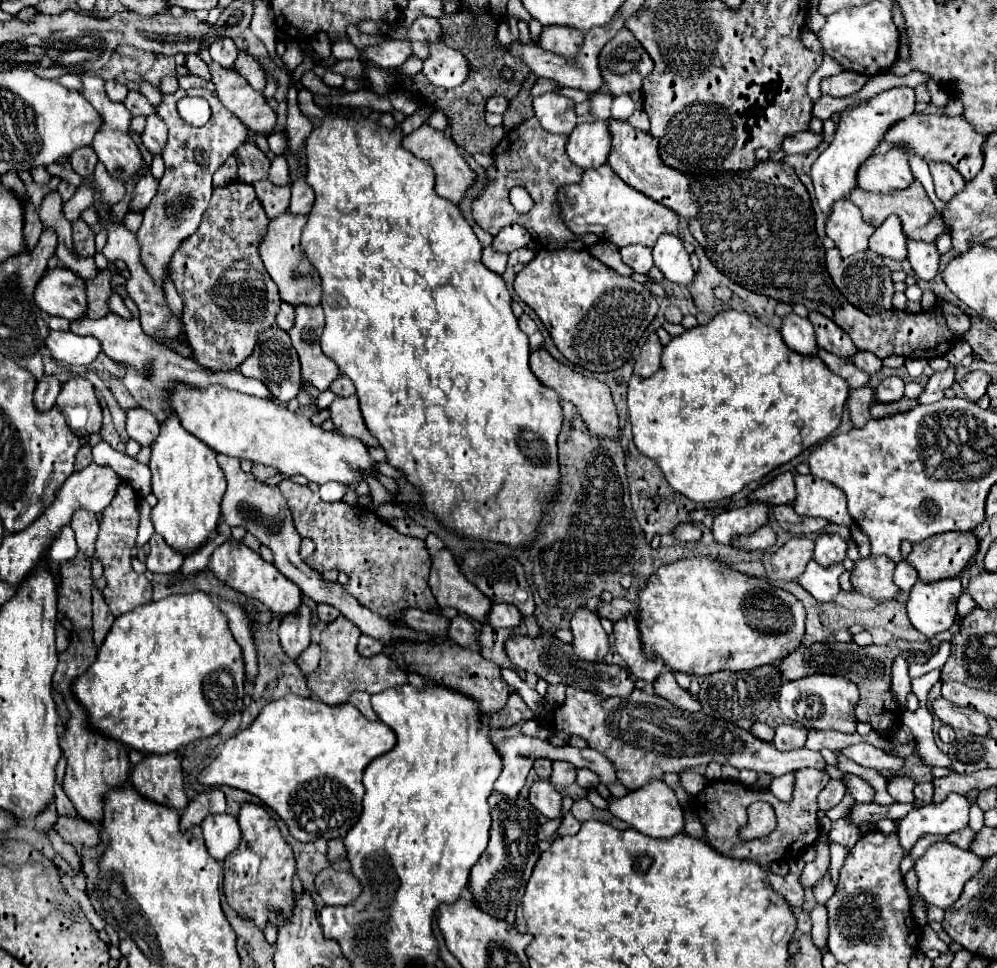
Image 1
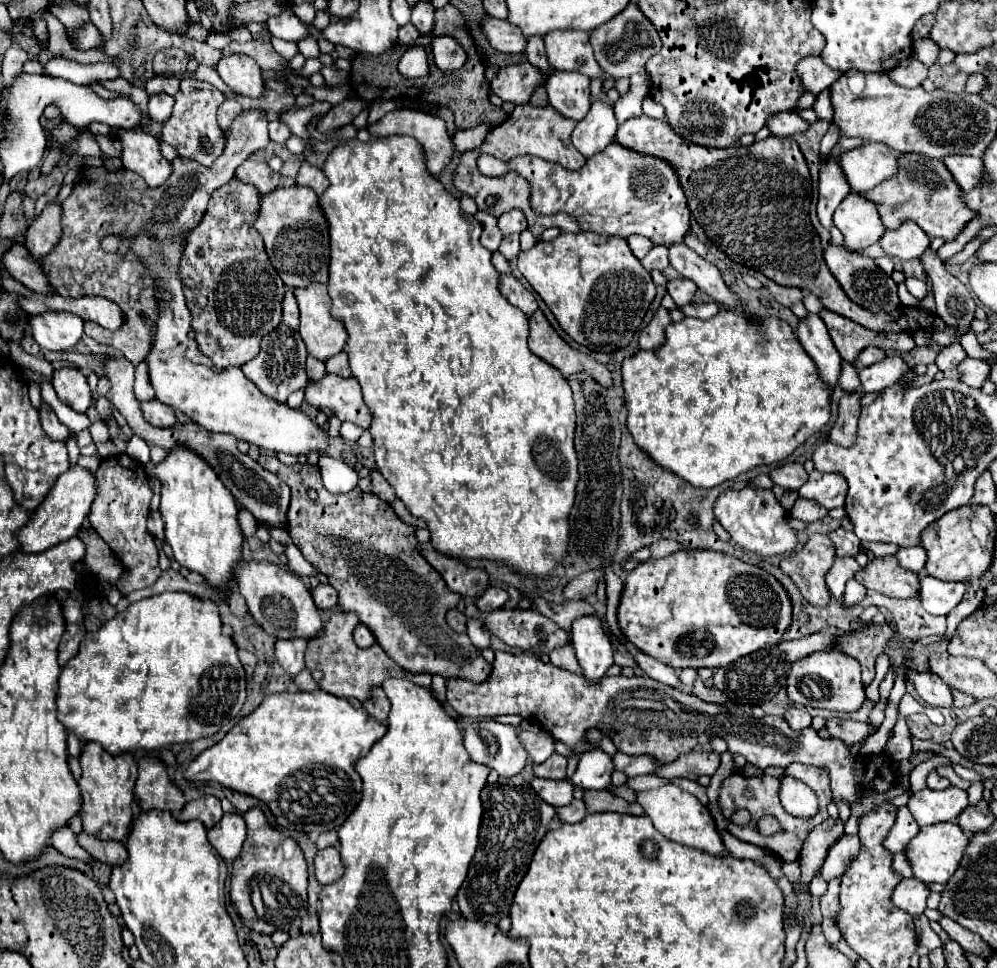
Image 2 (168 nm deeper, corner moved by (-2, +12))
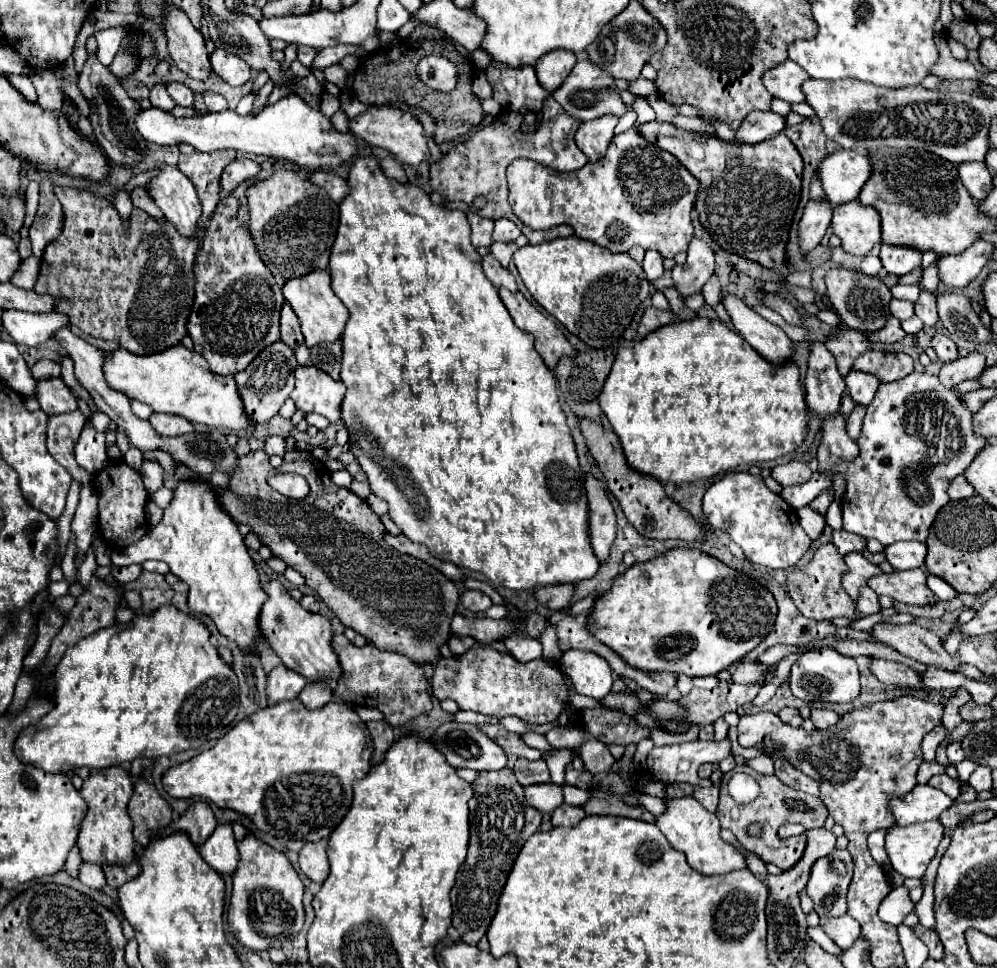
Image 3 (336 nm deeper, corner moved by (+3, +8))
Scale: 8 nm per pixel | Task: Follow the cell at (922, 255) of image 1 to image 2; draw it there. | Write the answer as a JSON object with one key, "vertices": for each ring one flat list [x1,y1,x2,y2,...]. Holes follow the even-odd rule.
{"vertices":[[927,248,921,254,921,264,933,284,937,316,949,326,969,326,975,314,971,290,947,272,943,260,933,248]]}

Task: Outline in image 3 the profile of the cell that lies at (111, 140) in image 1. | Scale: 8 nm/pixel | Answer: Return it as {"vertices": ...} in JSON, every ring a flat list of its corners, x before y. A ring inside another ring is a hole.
{"vertices":[[160,166,160,174,152,178,150,182,150,196,156,200,156,206,162,208,164,216,176,226,176,230,188,238,194,238,198,234,198,220,202,216,202,204,198,200,194,184,176,168,176,166]]}

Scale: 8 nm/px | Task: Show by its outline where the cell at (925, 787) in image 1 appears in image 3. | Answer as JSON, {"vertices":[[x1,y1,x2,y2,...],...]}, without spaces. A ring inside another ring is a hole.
{"vertices":[[936,774,936,776,932,776,930,778,930,782,928,782,930,786,934,786,934,788,940,788,942,792,946,792,952,800,956,800,958,796,960,796,960,792,962,792,962,786,964,784,968,784,968,782,962,782,962,780,956,780,956,778,950,778,948,774]]}

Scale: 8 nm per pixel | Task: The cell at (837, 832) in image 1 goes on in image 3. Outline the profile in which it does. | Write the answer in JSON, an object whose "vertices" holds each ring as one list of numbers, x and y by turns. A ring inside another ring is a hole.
{"vertices":[[832,850,812,866,806,892,818,916,846,914,846,892,852,880,852,856,848,850]]}

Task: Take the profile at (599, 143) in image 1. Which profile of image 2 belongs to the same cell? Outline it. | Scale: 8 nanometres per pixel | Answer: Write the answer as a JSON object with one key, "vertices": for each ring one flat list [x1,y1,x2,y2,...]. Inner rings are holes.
{"vertices":[[593,102,587,116,575,126,571,140,573,146,585,156,591,158,593,154,605,150,617,132,617,118,613,114,613,106,607,102]]}

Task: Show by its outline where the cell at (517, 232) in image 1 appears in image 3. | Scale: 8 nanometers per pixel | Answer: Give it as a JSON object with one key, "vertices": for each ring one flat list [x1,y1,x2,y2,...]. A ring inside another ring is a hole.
{"vertices":[[502,218,502,220,496,220,494,224,496,224,494,226,494,234,492,234,494,242,514,242,522,234,520,228,512,220]]}

